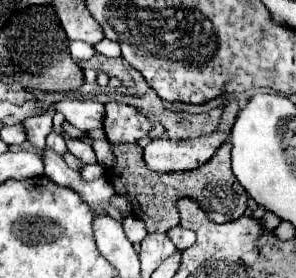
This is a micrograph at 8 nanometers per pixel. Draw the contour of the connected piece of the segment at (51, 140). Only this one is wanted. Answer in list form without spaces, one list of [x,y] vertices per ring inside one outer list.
[[[51,132],[51,134],[47,136],[47,146],[49,146],[53,152],[57,152],[57,154],[65,154],[65,152],[67,152],[67,146],[65,146],[63,136],[57,134],[57,132]]]

